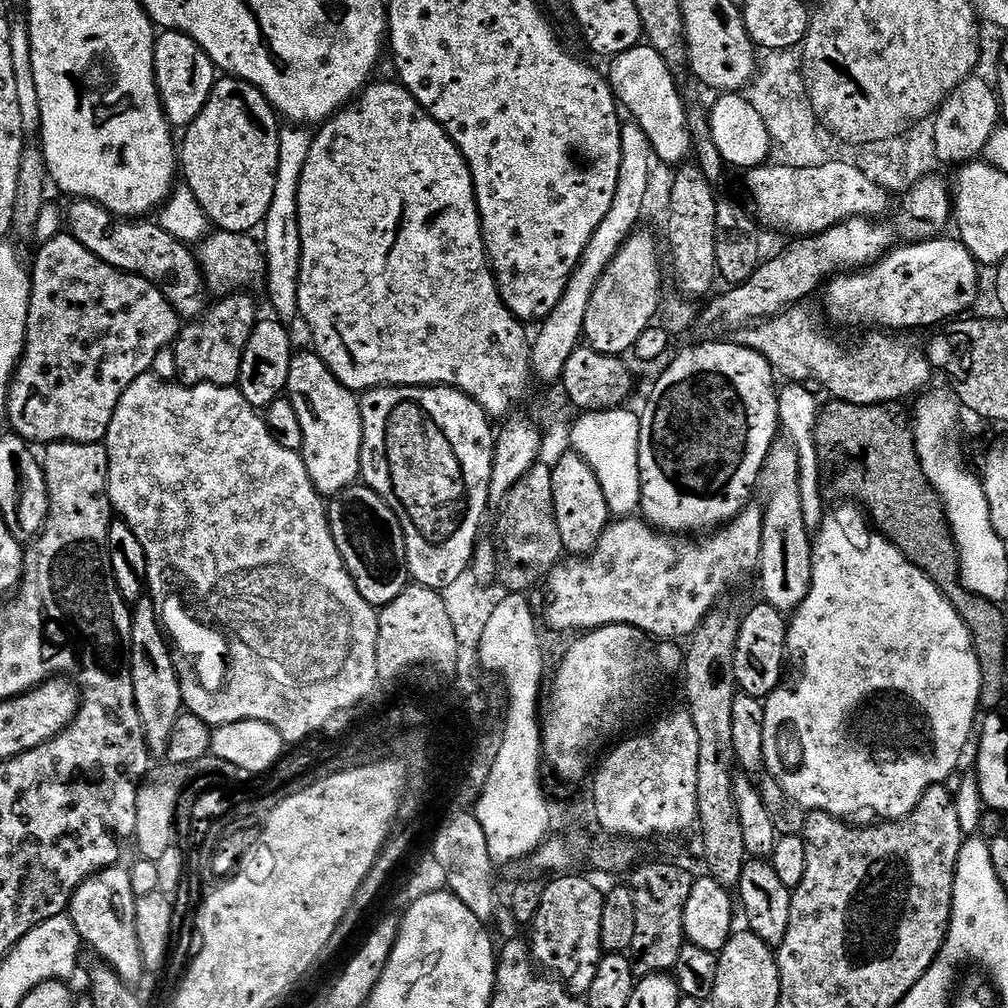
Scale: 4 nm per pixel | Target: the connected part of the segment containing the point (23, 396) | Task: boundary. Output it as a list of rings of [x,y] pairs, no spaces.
[[[64,232],[56,233],[55,236],[43,241],[38,246],[40,248],[36,252],[34,266],[31,265],[30,268],[32,286],[31,298],[27,310],[27,338],[25,340],[24,353],[17,365],[12,383],[9,385],[8,415],[6,418],[7,421],[10,422],[9,427],[29,442],[40,442],[40,444],[57,441],[101,443],[104,439],[105,432],[107,432],[113,411],[125,387],[152,366],[150,364],[154,360],[153,351],[155,348],[163,346],[163,338],[168,341],[168,344],[175,341],[178,333],[182,330],[182,322],[178,313],[165,300],[159,289],[157,289],[151,281],[141,276],[141,274],[134,274],[112,267],[112,265],[96,257],[92,251],[87,250],[87,248],[75,238],[74,244],[90,258],[90,264],[80,268],[78,262],[76,262],[76,258],[70,256],[70,252],[62,252],[62,248],[52,248],[54,244],[58,244],[58,240],[64,240]]]

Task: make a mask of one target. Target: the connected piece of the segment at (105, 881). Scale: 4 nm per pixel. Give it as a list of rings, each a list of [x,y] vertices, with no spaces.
[[[122,866],[105,868],[82,882],[71,893],[68,913],[78,937],[94,948],[101,961],[113,968],[129,984],[146,976],[135,928],[135,902],[129,871]]]

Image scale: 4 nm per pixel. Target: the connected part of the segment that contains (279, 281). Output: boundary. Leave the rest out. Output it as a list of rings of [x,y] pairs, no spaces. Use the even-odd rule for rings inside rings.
[[[288,126],[278,136],[278,153],[276,156],[275,180],[271,191],[271,197],[260,218],[262,223],[262,236],[260,235],[260,248],[262,258],[266,260],[266,284],[268,296],[278,312],[277,317],[284,322],[293,320],[299,313],[297,306],[297,282],[299,276],[299,264],[301,246],[297,228],[297,187],[301,178],[302,166],[305,164],[305,156],[308,144],[305,139],[298,140],[297,127]]]

